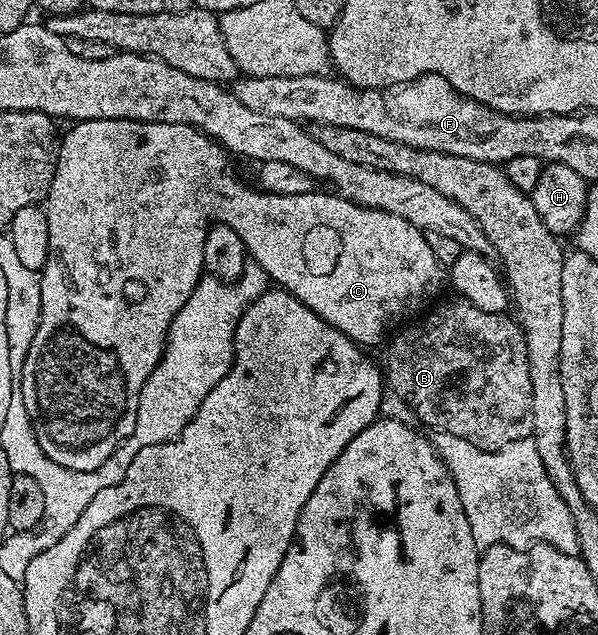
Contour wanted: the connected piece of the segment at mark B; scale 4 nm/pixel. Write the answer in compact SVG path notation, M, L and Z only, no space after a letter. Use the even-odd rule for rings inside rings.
M454 299L437 305L424 320L416 319L411 322L416 324L408 323L390 337L385 380L390 391L396 392L413 409L417 420L428 424L431 430L448 432L465 438L465 442L473 442L481 450L496 452L513 442L528 439L533 433L533 390L527 343L523 329L514 319L510 320L510 315L477 310L467 300Z

